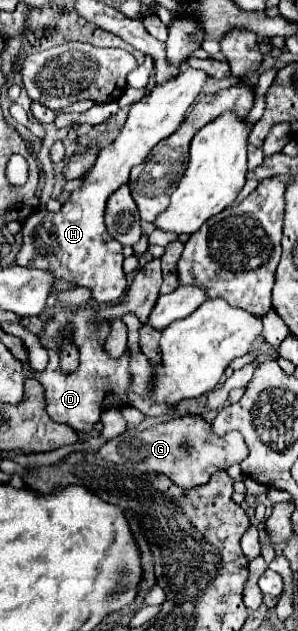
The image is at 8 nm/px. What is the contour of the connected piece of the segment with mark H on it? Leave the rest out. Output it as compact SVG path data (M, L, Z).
M185 68L175 80L155 86L149 98L135 102L129 110L127 122L115 142L103 148L97 162L87 174L83 186L71 192L71 200L59 212L37 212L31 220L23 222L23 248L17 254L17 264L27 268L41 268L55 272L55 280L73 280L87 286L99 302L113 302L121 298L127 288L123 272L123 246L115 242L105 228L105 206L113 192L129 182L131 170L143 164L153 146L171 136L179 128L183 116L199 96L209 74L197 68Z

